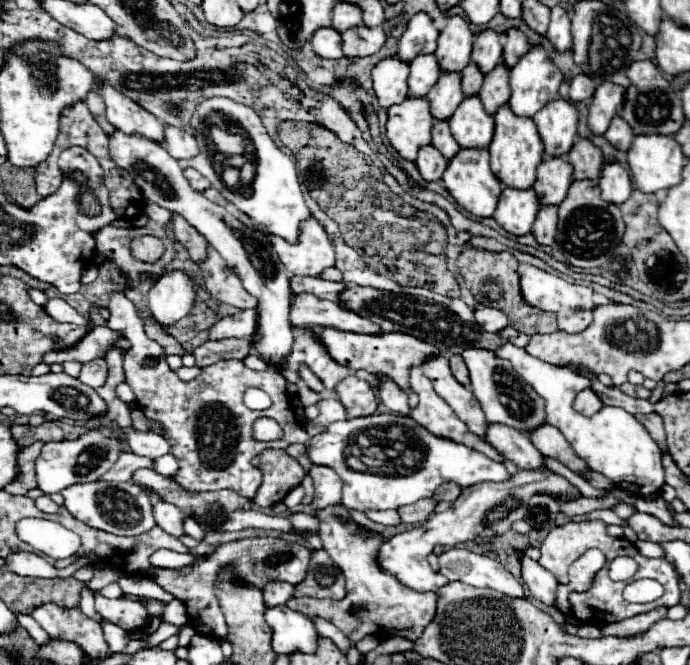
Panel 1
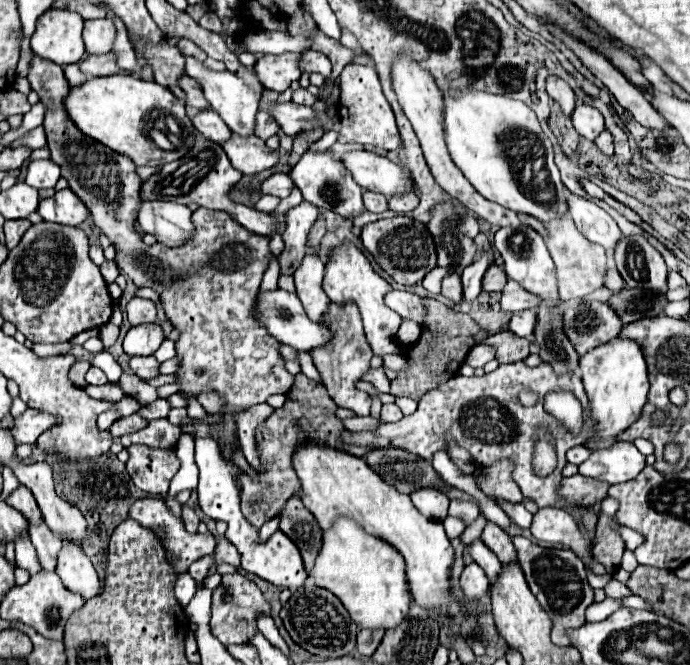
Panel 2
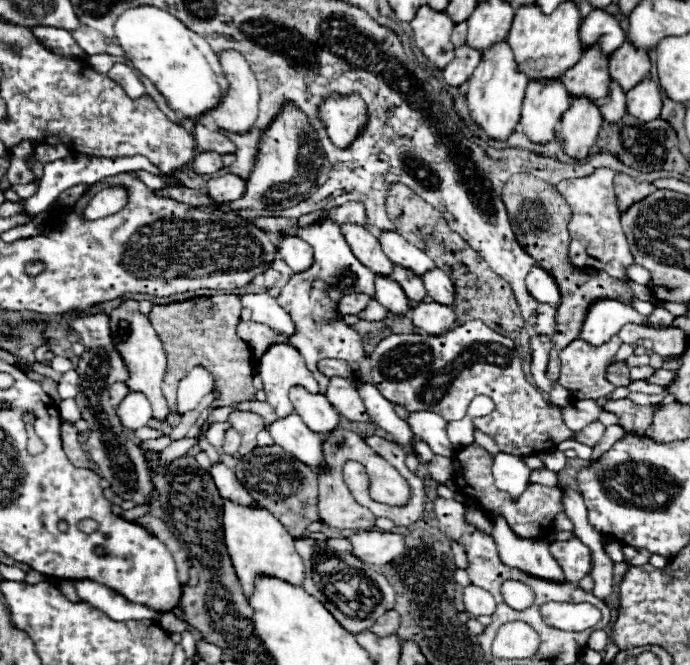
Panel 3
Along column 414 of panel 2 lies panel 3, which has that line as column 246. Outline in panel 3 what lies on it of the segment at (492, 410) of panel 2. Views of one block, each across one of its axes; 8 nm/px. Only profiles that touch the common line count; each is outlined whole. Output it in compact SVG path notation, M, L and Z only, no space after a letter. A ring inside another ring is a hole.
M236 410L236 412L232 412L232 414L228 416L228 422L230 422L230 426L232 426L234 430L238 430L240 436L242 436L242 446L240 446L240 450L238 450L236 454L232 454L232 456L234 456L234 458L242 458L244 454L248 454L248 452L252 452L252 450L256 448L256 434L258 434L260 430L264 430L262 416L254 414L254 412L240 412L240 410Z

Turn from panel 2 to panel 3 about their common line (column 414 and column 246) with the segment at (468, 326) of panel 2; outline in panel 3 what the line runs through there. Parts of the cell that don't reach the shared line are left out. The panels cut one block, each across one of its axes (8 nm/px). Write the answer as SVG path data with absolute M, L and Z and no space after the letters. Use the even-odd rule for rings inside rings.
M222 294L210 298L194 298L186 302L176 302L170 306L152 306L150 322L158 332L164 350L168 354L168 372L164 376L162 392L168 400L170 412L178 414L176 390L182 378L196 366L208 368L214 378L214 390L218 398L212 406L234 406L242 400L254 400L256 388L252 386L252 350L238 336L238 322L242 314L242 304L236 294Z

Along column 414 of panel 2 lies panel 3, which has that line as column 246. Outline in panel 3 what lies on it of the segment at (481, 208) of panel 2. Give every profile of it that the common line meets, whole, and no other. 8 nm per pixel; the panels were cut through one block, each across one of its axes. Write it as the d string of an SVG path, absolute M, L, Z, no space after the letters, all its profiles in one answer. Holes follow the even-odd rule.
M240 52L220 54L226 78L230 80L230 92L226 100L210 112L218 130L226 132L248 132L258 116L258 84L256 76L250 72L248 62Z

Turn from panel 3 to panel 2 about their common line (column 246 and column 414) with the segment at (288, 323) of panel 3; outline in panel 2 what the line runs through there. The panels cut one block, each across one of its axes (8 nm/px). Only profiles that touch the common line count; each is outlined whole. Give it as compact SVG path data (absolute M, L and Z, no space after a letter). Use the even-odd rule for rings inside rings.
M392 290L386 298L384 298L386 306L394 312L398 312L404 320L416 320L418 324L424 322L426 316L426 308L422 304L422 298L412 294L412 292L402 292L402 290Z

